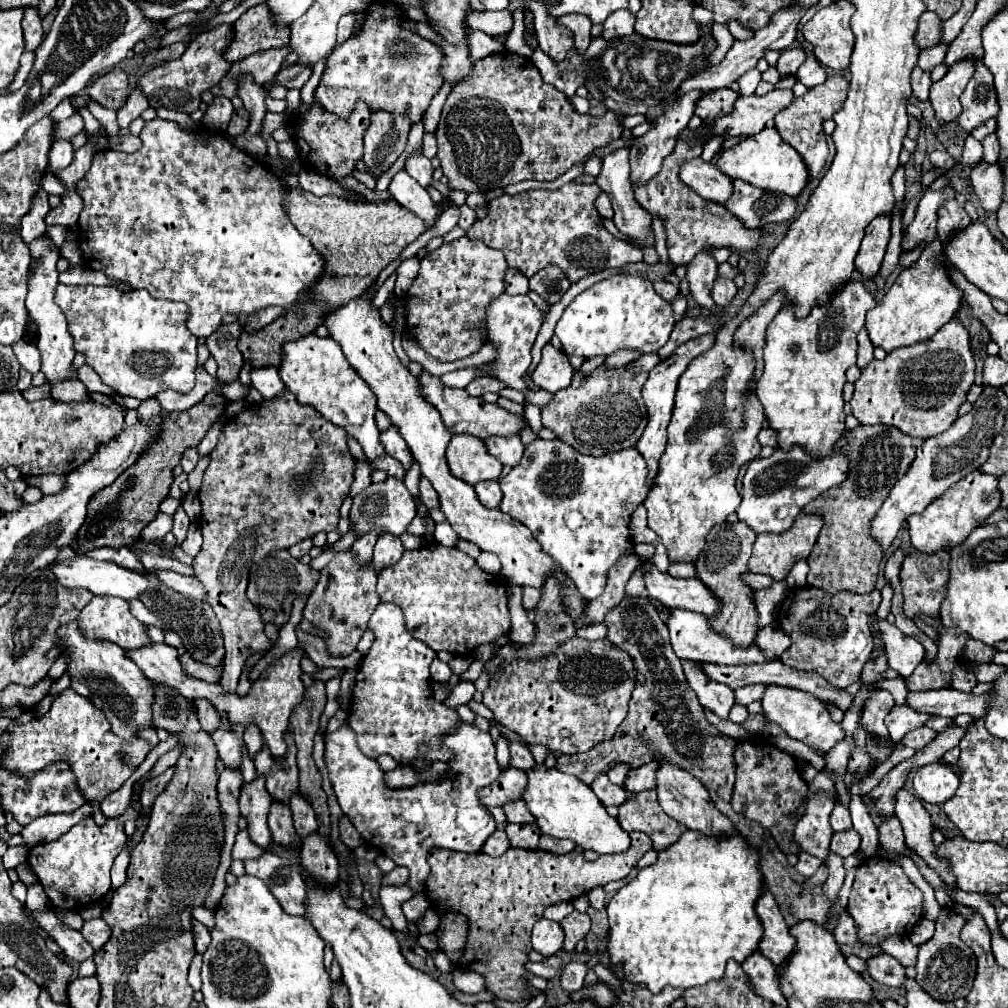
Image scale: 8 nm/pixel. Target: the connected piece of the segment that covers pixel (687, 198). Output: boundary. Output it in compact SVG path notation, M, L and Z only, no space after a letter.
M683 141L683 145L677 145L671 157L663 161L663 169L647 185L635 191L635 199L643 209L647 209L651 215L659 215L665 219L669 259L677 265L689 265L699 251L709 247L729 247L739 253L753 253L765 235L763 227L745 227L743 221L739 221L733 213L727 213L723 205L699 197L693 189L689 189L689 185L681 181L681 165L689 159L699 157L701 151L703 145L687 145L687 141Z

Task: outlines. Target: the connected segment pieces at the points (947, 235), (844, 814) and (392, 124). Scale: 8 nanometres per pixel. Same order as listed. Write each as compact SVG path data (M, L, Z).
M947 201L947 205L943 205L943 209L939 211L939 221L937 221L937 237L943 241L943 245L947 245L947 241L953 237L955 231L965 229L967 225L971 225L969 215L965 213L965 209L955 201Z
M835 803L835 809L833 809L829 821L831 821L831 827L833 827L835 833L851 829L851 815L849 815L849 809L845 809L841 803Z
M371 113L371 127L365 133L365 153L363 161L371 175L381 175L399 159L407 145L407 133L411 129L411 121L407 117L393 117L393 113Z

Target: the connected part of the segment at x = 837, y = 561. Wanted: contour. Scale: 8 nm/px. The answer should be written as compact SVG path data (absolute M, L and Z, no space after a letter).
M859 425L853 431L849 431L849 445L843 449L849 459L851 459L851 477L847 477L847 481L835 489L829 489L827 493L819 495L815 501L811 501L811 505L805 505L803 511L805 513L821 513L825 519L825 525L819 533L819 539L809 555L809 575L807 575L807 583L811 587L821 587L827 593L837 593L839 589L849 589L855 593L869 593L871 589L875 589L875 581L877 581L877 567L879 561L883 557L883 549L881 545L871 537L871 519L875 517L877 509L883 505L887 493L891 491L891 487L903 477L903 473L909 469L911 461L915 459L915 449L921 445L923 441L911 435L901 433L897 427L885 427L885 425Z

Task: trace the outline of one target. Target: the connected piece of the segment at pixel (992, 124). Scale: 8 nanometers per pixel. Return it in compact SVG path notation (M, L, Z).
M991 119L991 121L985 121L979 129L975 129L975 137L979 139L979 141L983 141L987 135L991 135L991 133L995 133L997 131L997 119Z

